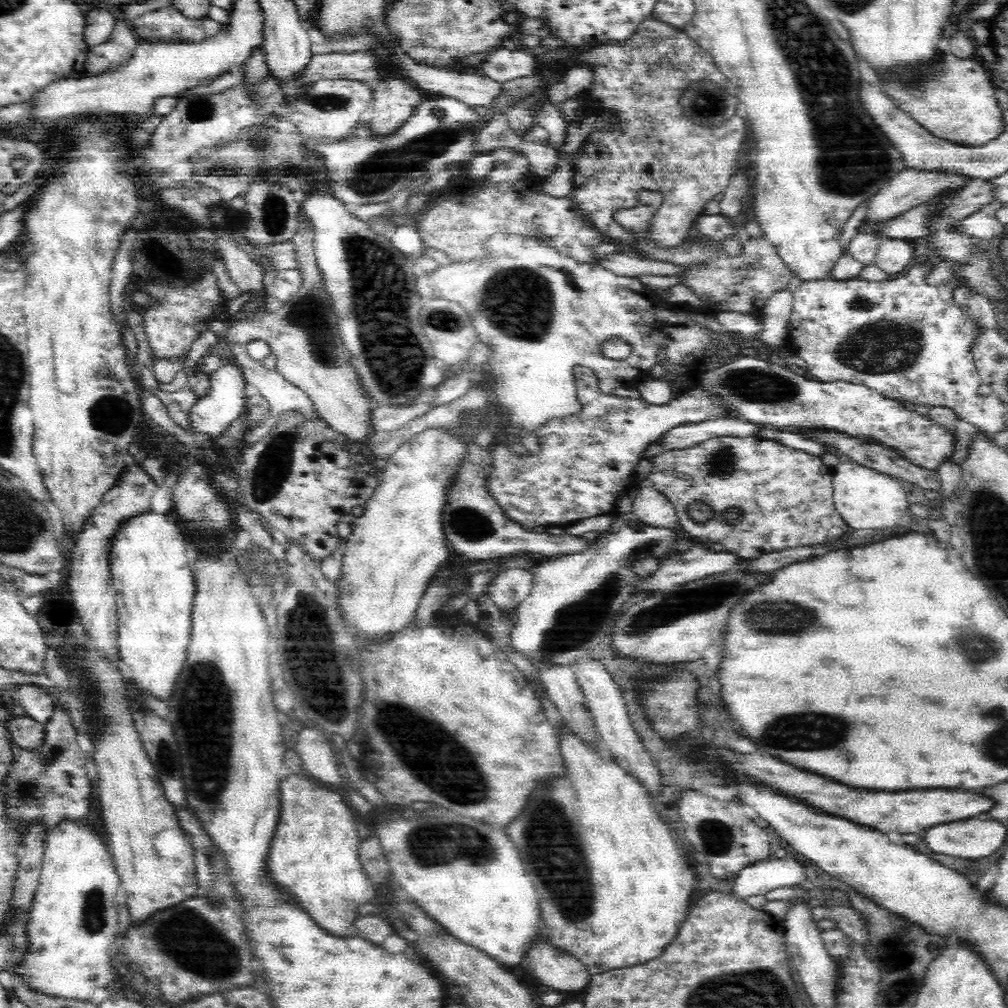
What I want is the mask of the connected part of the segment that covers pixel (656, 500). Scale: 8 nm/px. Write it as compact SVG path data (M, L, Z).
M639 486L633 492L633 514L641 523L672 530L679 521L674 506L656 488Z

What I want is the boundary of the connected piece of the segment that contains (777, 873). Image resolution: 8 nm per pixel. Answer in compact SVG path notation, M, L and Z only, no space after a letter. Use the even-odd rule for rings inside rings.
M794 858L784 860L765 860L763 863L744 867L740 874L734 876L732 894L740 900L748 900L756 894L765 895L774 888L808 887L804 866Z

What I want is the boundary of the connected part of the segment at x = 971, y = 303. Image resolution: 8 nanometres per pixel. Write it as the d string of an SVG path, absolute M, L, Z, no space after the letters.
M964 287L954 290L953 295L957 303L967 307L968 318L978 321L987 329L1001 332L1000 326L994 318L994 305L990 303L988 298L972 294L968 288Z

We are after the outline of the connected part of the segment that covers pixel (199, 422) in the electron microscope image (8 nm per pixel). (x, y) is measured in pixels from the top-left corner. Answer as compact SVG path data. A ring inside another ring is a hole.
M234 361L221 365L216 371L209 374L209 378L210 390L205 396L202 395L189 410L188 424L193 431L204 432L204 434L216 438L226 430L226 426L232 424L236 418L240 418L244 407L248 405L250 390L247 388L240 365L236 365Z

